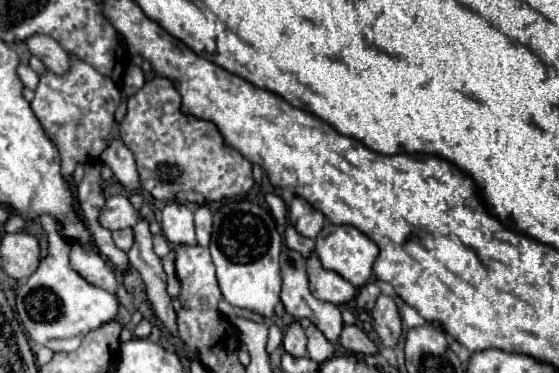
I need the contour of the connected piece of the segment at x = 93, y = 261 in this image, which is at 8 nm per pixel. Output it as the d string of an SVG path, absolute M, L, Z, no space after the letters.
M79 243L71 245L71 267L91 285L109 289L109 293L117 291L117 279L113 267L103 255L89 249L87 245L79 245Z

